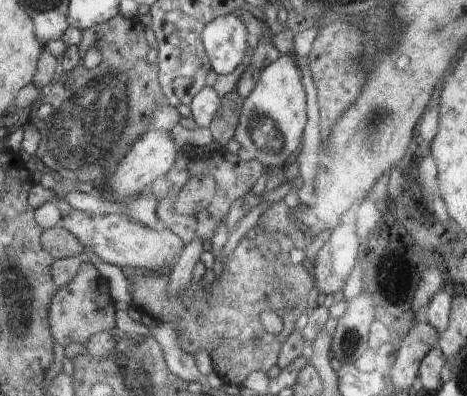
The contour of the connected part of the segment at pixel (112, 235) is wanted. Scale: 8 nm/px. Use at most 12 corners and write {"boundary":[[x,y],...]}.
{"boundary":[[121,213],[60,224],[101,260],[169,271],[186,245]]}

